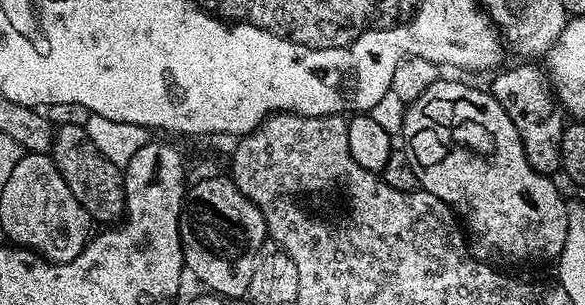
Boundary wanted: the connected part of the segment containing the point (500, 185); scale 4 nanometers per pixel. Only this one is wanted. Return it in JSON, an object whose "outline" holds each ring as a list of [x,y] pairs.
{"outline":[[[439,77],[435,83],[428,85],[428,89],[424,89],[424,93],[420,93],[420,97],[416,97],[416,101],[409,104],[405,111],[406,116],[402,119],[402,139],[406,142],[404,144],[405,150],[413,159],[414,166],[418,168],[418,181],[421,190],[440,197],[440,201],[444,201],[448,206],[454,208],[459,220],[464,224],[465,230],[469,234],[470,231],[474,234],[474,239],[478,242],[479,247],[477,250],[483,256],[499,255],[502,259],[534,259],[537,255],[548,254],[554,239],[554,246],[555,244],[561,245],[566,240],[566,213],[568,207],[565,202],[562,204],[562,195],[558,192],[557,185],[553,183],[555,180],[549,175],[541,175],[536,173],[536,169],[532,169],[524,145],[516,133],[516,125],[512,125],[508,113],[495,101],[489,90],[482,88],[481,91],[478,87],[469,87],[466,83],[457,83],[454,79]]]}

